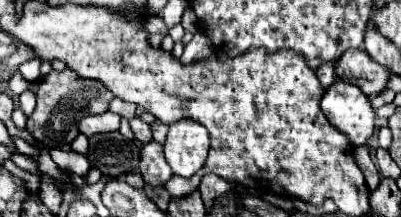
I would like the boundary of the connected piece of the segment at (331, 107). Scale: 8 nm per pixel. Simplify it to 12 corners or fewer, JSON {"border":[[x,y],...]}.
{"border":[[335,80],[321,110],[353,146],[365,144],[377,114],[359,86]]}

